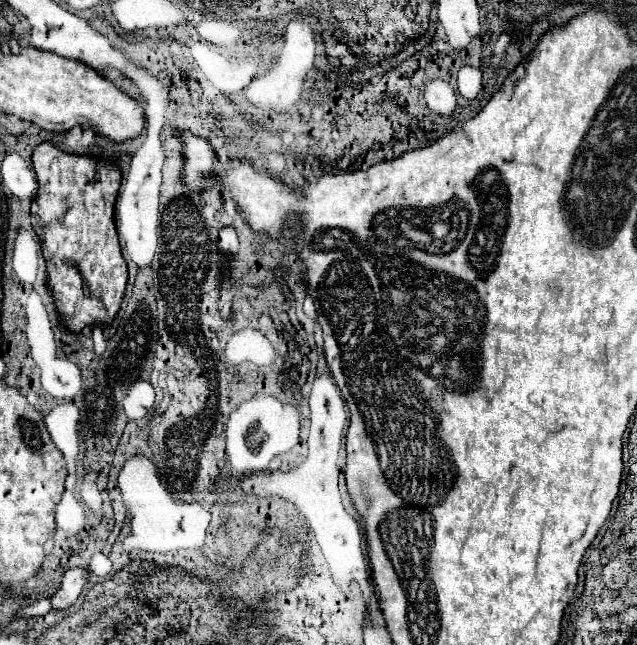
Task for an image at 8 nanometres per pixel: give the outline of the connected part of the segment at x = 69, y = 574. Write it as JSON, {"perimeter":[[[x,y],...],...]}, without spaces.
{"perimeter":[[[71,567],[65,571],[63,581],[61,581],[61,589],[53,595],[53,607],[55,609],[63,609],[69,607],[71,603],[77,601],[77,597],[81,595],[83,587],[89,583],[89,569],[87,567]]]}

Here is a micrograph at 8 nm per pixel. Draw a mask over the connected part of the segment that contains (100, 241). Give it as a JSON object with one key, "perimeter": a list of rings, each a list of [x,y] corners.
{"perimeter":[[[43,141],[33,151],[33,169],[37,175],[39,191],[35,197],[37,205],[31,205],[31,225],[43,243],[47,283],[53,289],[57,311],[65,319],[67,329],[73,333],[79,333],[95,323],[107,325],[113,321],[121,307],[127,283],[127,263],[121,255],[113,219],[113,207],[121,185],[121,167],[115,161],[101,161],[91,155],[65,153],[53,141]]]}

